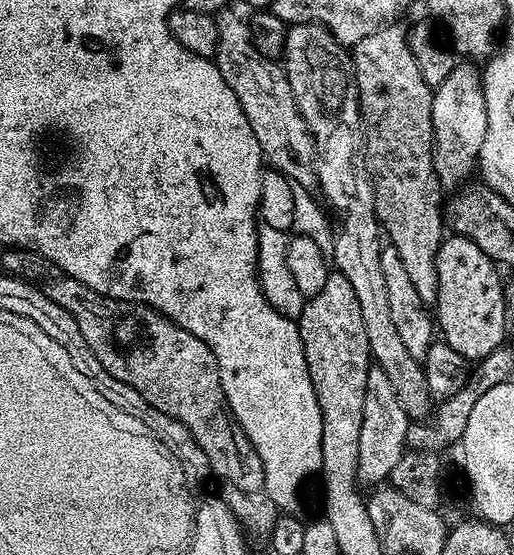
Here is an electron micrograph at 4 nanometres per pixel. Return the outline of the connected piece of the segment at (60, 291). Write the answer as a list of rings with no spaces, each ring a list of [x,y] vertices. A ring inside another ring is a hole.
[[[62,275],[54,281],[44,282],[43,288],[45,294],[55,299],[55,303],[59,303],[59,307],[71,311],[75,323],[79,323],[79,331],[87,347],[93,352],[93,358],[106,371],[124,385],[130,385],[132,389],[139,391],[139,395],[143,395],[143,399],[147,399],[151,407],[163,411],[163,415],[171,415],[171,419],[179,419],[179,423],[183,423],[183,427],[191,431],[195,443],[199,443],[199,447],[203,447],[203,455],[207,455],[208,472],[212,476],[214,473],[218,483],[221,484],[219,490],[221,500],[233,512],[233,518],[242,530],[250,538],[251,536],[269,538],[275,527],[275,519],[279,516],[279,510],[271,495],[267,495],[263,463],[229,409],[221,386],[219,363],[215,363],[211,347],[207,347],[203,339],[191,335],[191,331],[176,325],[169,317],[156,313],[149,305],[105,297],[99,291],[91,291],[91,287],[87,287],[82,281],[76,281],[73,277]]]

